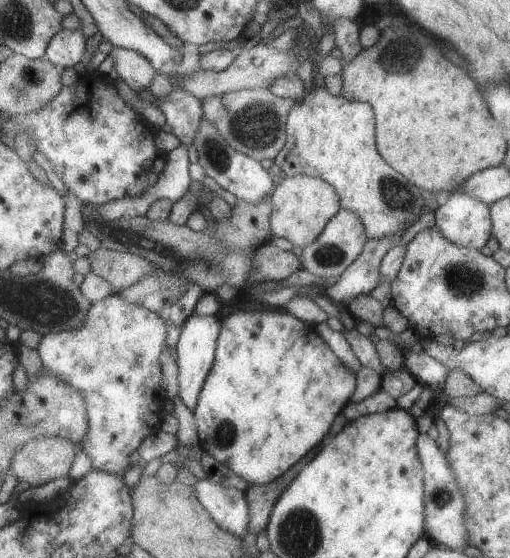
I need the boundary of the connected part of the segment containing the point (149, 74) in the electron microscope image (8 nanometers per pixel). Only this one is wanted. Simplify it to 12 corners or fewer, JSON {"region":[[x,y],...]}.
{"region":[[116,46],[110,54],[134,91],[148,89],[158,71],[141,53]]}

